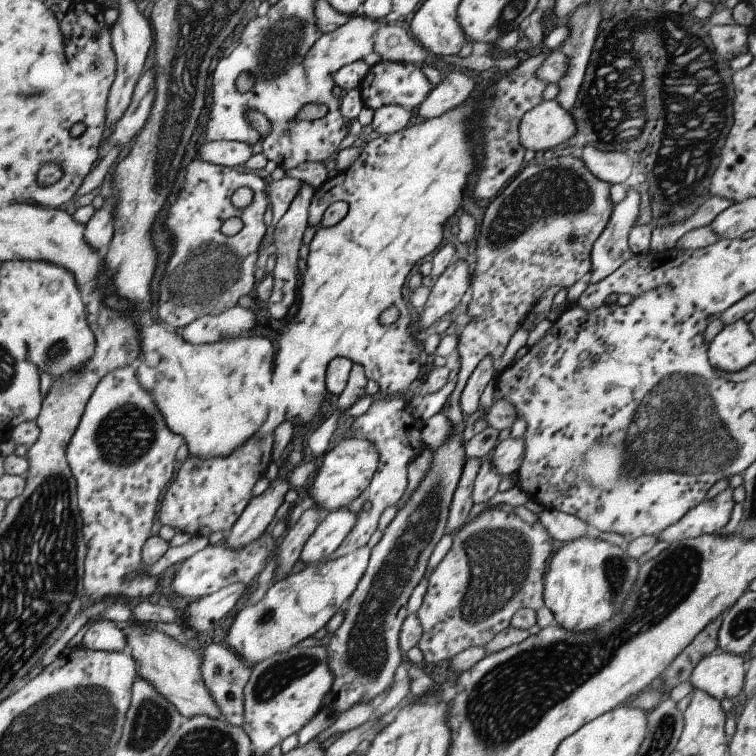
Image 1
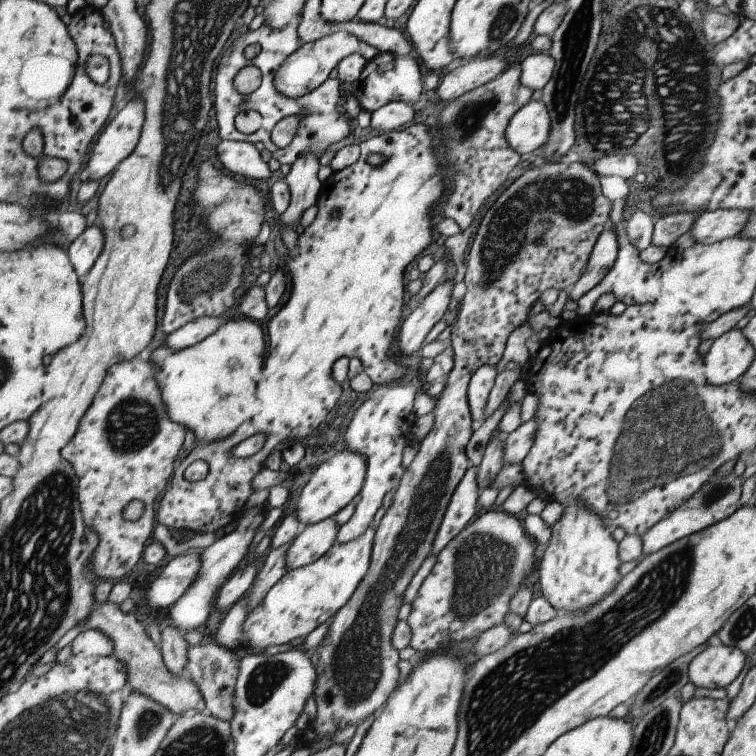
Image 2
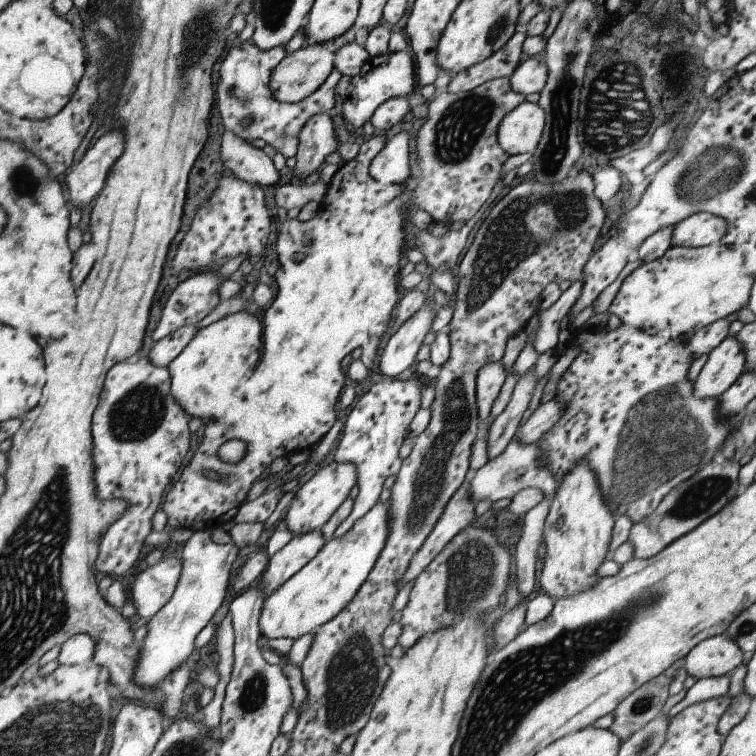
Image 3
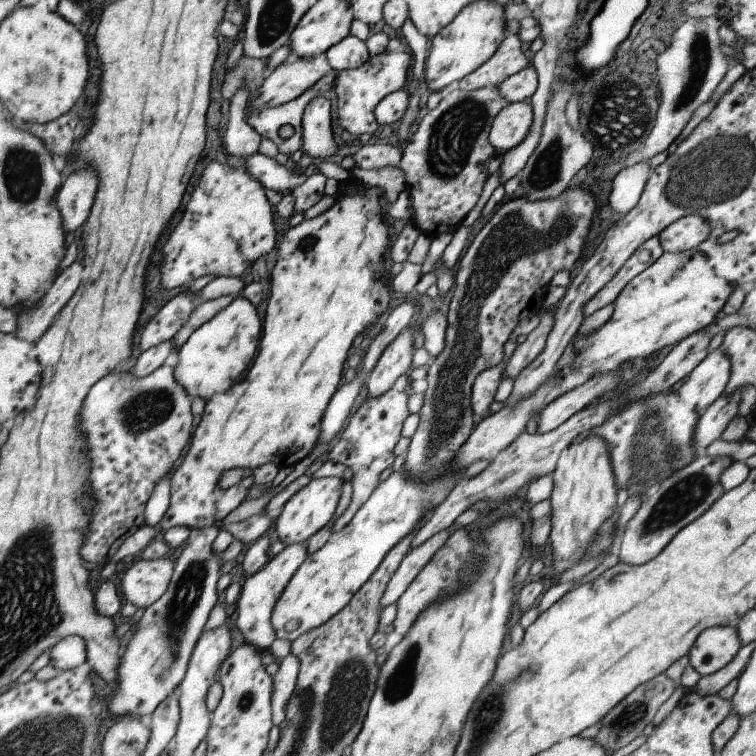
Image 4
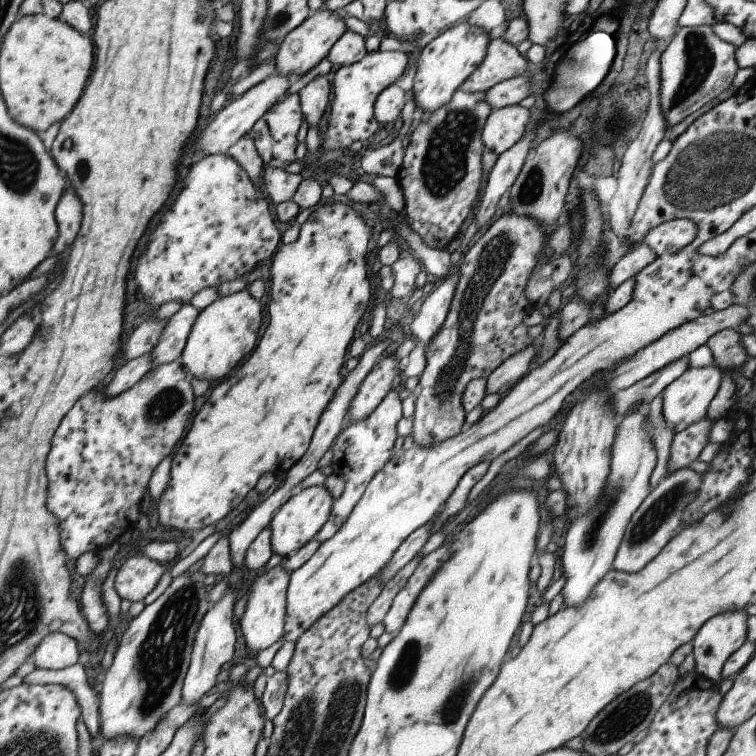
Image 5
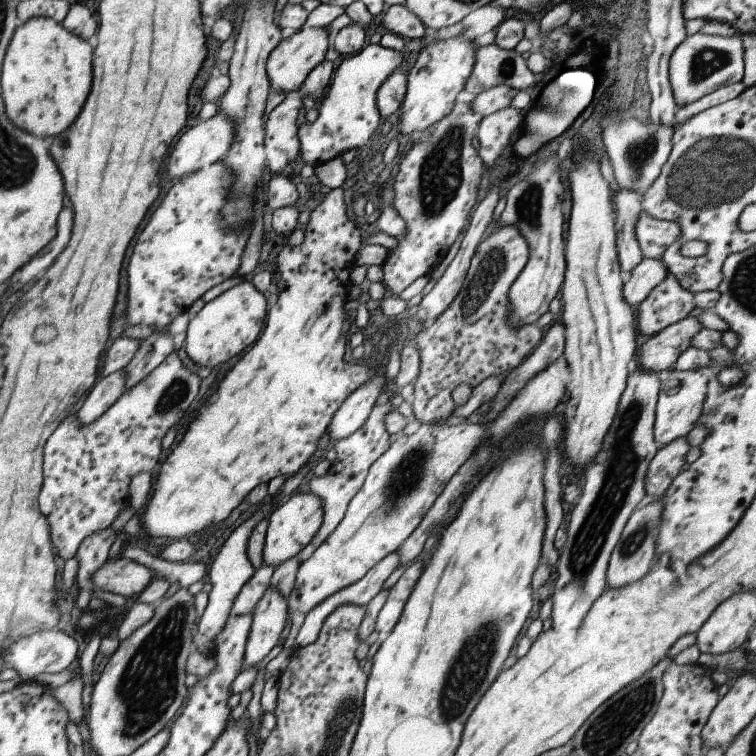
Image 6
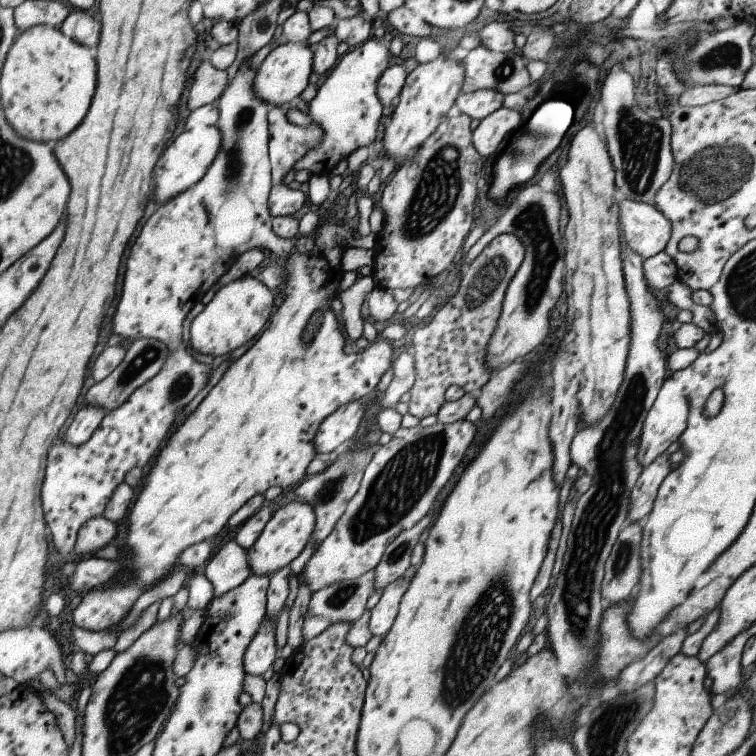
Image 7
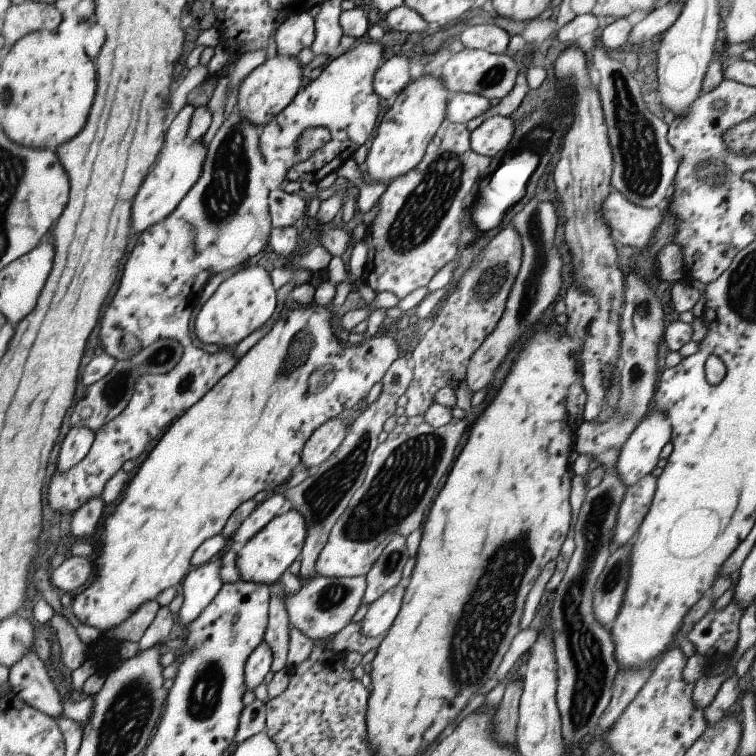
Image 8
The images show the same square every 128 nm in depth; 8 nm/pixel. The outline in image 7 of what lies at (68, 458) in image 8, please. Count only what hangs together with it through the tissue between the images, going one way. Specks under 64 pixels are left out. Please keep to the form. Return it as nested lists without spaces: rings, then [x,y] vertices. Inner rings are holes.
[[[83,406],[77,410],[77,414],[71,418],[71,424],[65,430],[65,440],[71,442],[71,446],[79,446],[87,442],[89,436],[95,431],[106,412],[99,406]]]

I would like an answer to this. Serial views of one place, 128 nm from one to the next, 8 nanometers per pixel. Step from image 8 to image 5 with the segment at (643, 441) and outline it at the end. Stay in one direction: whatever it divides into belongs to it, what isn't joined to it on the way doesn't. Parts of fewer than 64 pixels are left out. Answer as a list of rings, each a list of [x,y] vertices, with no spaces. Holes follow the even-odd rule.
[[[715,365],[701,368],[689,367],[660,393],[663,396],[662,416],[673,433],[683,430],[688,424],[706,416],[708,404],[717,392],[722,379],[722,371]]]

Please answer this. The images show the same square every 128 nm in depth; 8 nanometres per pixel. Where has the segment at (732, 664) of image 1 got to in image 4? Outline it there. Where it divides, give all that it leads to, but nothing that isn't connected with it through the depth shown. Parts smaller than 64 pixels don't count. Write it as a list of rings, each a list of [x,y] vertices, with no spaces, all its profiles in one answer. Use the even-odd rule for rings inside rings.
[[[711,627],[703,630],[688,650],[688,665],[700,676],[723,668],[740,649],[734,627]]]

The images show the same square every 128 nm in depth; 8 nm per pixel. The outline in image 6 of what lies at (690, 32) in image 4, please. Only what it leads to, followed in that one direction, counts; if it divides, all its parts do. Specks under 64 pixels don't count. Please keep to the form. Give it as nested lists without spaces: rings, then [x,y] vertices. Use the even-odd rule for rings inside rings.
[[[695,32],[686,36],[671,53],[668,60],[668,81],[676,108],[691,104],[717,88],[742,80],[744,71],[741,32],[732,37]]]

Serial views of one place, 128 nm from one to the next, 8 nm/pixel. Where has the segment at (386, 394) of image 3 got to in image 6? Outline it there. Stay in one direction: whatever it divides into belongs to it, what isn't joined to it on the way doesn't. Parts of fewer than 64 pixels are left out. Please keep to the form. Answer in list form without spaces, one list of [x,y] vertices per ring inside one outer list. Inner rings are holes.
[[[389,401],[385,404],[375,405],[370,410],[366,421],[353,434],[330,444],[336,452],[334,461],[331,462],[331,466],[324,476],[316,477],[313,475],[308,481],[309,491],[322,499],[324,513],[321,518],[321,526],[317,529],[315,536],[311,538],[309,544],[297,553],[299,562],[306,560],[314,553],[315,548],[333,532],[333,529],[343,518],[349,501],[363,484],[369,466],[389,448],[389,434],[384,427],[384,416],[391,410],[393,409]]]

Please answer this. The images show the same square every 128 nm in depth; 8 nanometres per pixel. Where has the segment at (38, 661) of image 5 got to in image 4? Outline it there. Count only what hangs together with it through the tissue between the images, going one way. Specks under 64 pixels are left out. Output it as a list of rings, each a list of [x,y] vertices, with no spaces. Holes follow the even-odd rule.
[[[77,635],[63,637],[50,648],[49,656],[49,664],[57,671],[78,668],[87,662],[85,642]]]

